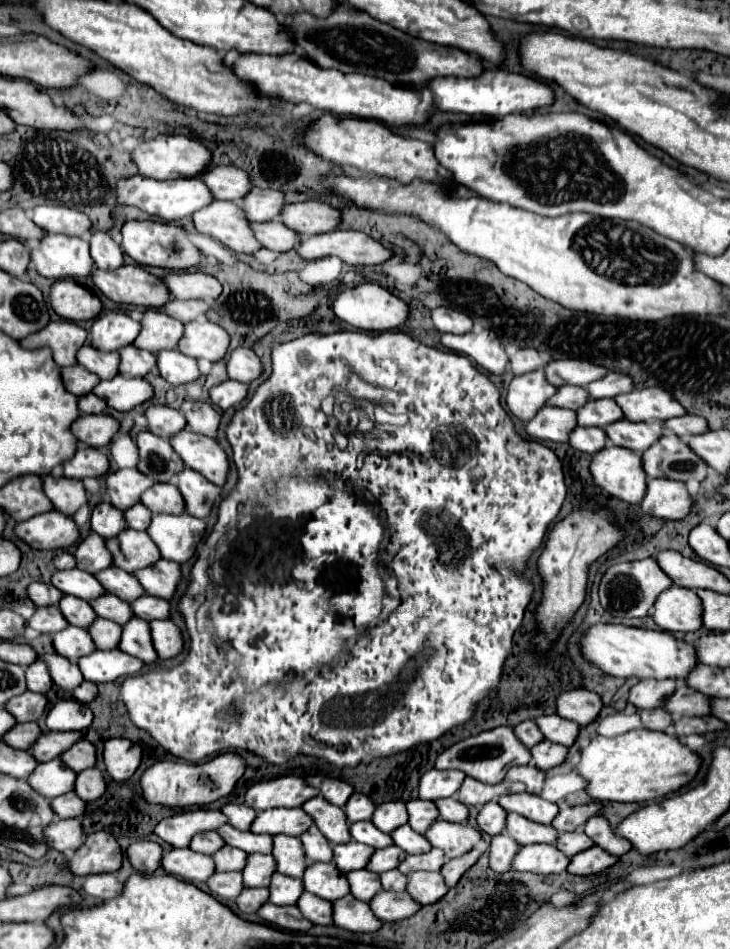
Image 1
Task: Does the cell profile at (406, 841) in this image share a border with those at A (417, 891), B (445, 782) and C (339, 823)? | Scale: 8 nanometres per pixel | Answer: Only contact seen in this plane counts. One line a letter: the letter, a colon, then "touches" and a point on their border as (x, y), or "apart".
A: apart
B: apart
C: apart

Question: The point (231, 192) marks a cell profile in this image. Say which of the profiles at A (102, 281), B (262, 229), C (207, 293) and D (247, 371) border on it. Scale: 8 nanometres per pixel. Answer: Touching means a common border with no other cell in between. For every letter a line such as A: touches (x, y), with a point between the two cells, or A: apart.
A: apart
B: apart
C: apart
D: apart

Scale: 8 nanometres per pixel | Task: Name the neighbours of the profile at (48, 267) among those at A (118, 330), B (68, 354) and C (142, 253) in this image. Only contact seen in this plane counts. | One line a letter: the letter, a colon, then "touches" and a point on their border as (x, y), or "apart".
A: apart
B: apart
C: apart

